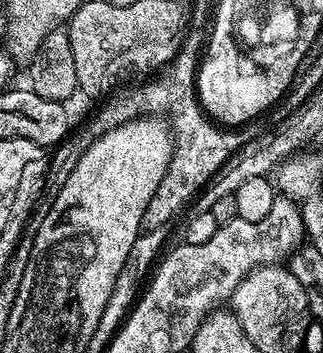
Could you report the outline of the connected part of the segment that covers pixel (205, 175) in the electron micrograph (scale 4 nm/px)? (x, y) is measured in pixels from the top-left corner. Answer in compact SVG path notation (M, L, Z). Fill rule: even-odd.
M193 29L188 32L179 53L171 64L166 66L163 72L154 76L157 78L147 83L140 82L138 86L127 87L131 93L135 93L139 89L141 91L141 101L150 108L165 103L165 107L172 117L170 117L169 124L173 130L175 150L171 156L165 179L161 179L161 183L143 216L143 224L148 230L150 228L159 229L166 221L173 220L203 188L204 192L212 184L216 174L240 152L238 149L253 139L249 129L228 131L212 121L204 112L198 98L200 60L201 37L199 41L199 35ZM219 168L221 169L218 171Z

